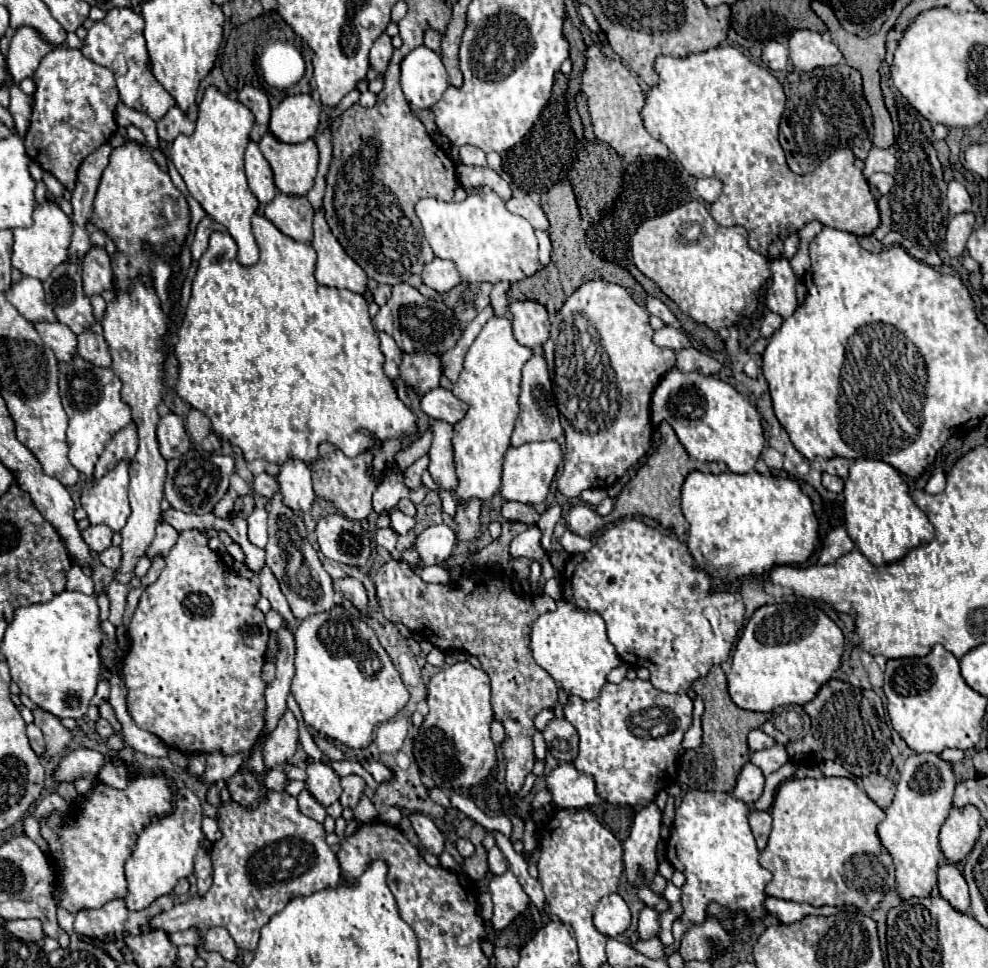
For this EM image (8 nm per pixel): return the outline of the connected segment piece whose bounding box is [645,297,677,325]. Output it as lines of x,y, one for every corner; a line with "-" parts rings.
647,297
647,311
651,313
651,315
655,315
655,317
659,317
665,325
675,325
677,323
677,319
675,319
675,315
667,309
667,305
663,303
663,301
659,301
659,299
655,299
655,297

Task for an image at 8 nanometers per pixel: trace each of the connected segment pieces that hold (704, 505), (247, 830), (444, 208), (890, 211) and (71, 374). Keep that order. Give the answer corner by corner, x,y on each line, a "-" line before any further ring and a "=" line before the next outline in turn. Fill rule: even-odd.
691,471
681,489
681,509
689,523
687,549
695,559
697,569
709,571
709,567
721,567
735,577
759,577
777,565
805,563
817,543
817,517
811,501
801,493
799,485
783,477
765,477
759,473
735,475
735,473
701,473
=
267,791
263,801
259,803
257,809
243,807
237,801
229,799
229,803
221,803
219,807
209,805
207,801
201,803
203,815
205,817
215,817
219,823
219,829
223,837
213,843
211,849
211,859
213,859
213,885
209,891
201,897
193,897
181,905
175,905
169,911
163,911
155,919
151,919
153,929
163,929
165,933
175,933
175,931
185,931
185,929
199,929
207,931
209,927
225,927
231,937
235,939
239,949
255,951
257,941
259,941
259,931
263,925
269,923
269,919
279,913
293,897
299,895
311,895
313,891
321,891
323,887
335,887
341,879
341,869
335,853
329,849
325,843
325,829
321,823
317,823
311,817
305,817
297,803
295,797
277,791
=
491,189
471,193
461,203
445,203
431,197
421,199
415,211
435,257
453,261
461,279
467,283
517,283
525,277
531,277
539,269
537,237
531,223
519,215
509,213
503,199
=
891,41
887,45
887,57
881,65
881,89
883,89
885,103
887,103
887,109
891,113
891,119
895,125
895,145
893,147
895,147
895,157
897,157
899,165
897,165
897,173
895,173
897,185
891,189
889,195
883,195
877,201
879,213
881,213
881,223
887,225
891,231
897,231
903,237
907,237
911,243
921,245
927,251
941,251
945,231
947,231
945,225
949,219
947,201
945,201
947,183
943,181
941,163
937,159
937,153
935,153
933,143
927,133
927,119
921,117
913,107
909,107
909,103
903,99
903,95
897,93
897,89
893,87
889,67
893,63
895,45
897,45
897,41
=
79,355
71,361
59,361
59,395
69,415
67,445
71,465
85,477
93,477
97,459
113,435
131,421
131,409
121,401
121,379
109,367
97,367

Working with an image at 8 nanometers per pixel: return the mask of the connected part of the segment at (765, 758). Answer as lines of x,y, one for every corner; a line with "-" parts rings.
775,745
771,749
763,749
763,751
755,751
755,753
751,753
751,759
749,759
749,763
759,767
763,775
777,771
787,761
789,761
789,757
781,745

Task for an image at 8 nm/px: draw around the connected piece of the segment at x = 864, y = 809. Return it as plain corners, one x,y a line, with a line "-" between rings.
823,777
823,779
791,779
785,781
775,795
773,807
773,831
767,847
761,851
759,863
773,873
767,885
767,895
797,903
809,903
813,907
857,907
871,913
881,899
895,889
895,865
885,847
881,847
877,825
885,819
885,811
869,799
869,795
847,777

